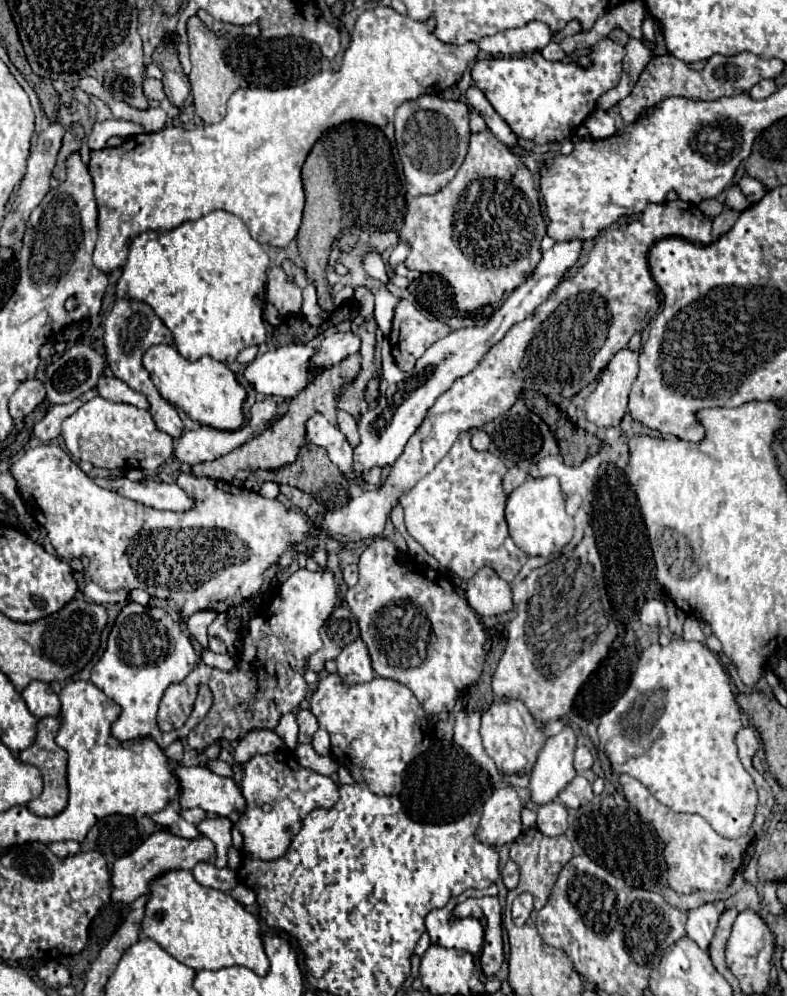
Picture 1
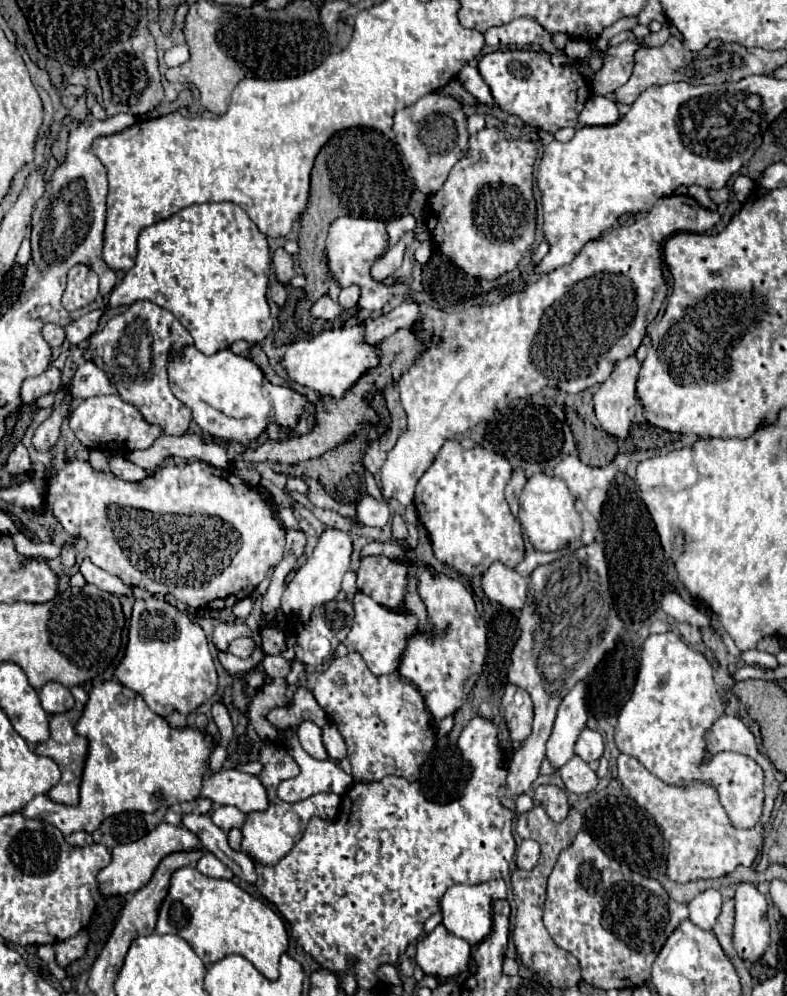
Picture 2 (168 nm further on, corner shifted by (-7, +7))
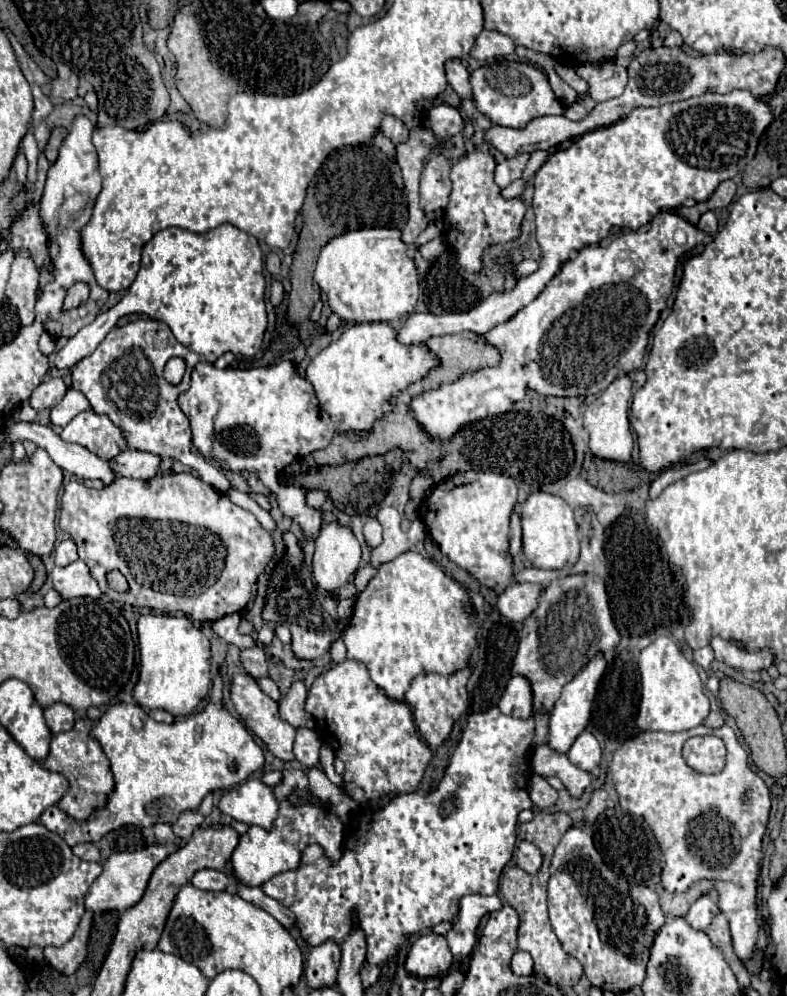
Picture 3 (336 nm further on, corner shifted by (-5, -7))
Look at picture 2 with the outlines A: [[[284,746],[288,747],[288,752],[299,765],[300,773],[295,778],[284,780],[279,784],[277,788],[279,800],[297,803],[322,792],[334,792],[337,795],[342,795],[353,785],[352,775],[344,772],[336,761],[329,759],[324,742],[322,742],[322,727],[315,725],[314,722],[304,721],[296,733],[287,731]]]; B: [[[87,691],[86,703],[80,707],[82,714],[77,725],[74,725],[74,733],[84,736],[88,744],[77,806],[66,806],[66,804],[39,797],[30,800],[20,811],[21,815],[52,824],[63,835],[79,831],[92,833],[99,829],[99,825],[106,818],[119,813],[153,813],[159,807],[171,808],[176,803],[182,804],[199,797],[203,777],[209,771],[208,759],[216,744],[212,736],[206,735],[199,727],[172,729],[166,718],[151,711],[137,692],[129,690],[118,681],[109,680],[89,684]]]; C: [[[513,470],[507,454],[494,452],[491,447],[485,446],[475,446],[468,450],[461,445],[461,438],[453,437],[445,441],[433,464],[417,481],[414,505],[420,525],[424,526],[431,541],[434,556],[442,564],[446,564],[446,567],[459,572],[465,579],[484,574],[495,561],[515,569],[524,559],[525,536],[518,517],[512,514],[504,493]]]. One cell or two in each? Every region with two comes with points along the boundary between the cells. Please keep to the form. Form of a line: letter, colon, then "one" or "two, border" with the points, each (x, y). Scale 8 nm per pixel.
A: two, border (296, 733), (300, 746), (311, 756), (317, 759), (328, 759)
B: one
C: one

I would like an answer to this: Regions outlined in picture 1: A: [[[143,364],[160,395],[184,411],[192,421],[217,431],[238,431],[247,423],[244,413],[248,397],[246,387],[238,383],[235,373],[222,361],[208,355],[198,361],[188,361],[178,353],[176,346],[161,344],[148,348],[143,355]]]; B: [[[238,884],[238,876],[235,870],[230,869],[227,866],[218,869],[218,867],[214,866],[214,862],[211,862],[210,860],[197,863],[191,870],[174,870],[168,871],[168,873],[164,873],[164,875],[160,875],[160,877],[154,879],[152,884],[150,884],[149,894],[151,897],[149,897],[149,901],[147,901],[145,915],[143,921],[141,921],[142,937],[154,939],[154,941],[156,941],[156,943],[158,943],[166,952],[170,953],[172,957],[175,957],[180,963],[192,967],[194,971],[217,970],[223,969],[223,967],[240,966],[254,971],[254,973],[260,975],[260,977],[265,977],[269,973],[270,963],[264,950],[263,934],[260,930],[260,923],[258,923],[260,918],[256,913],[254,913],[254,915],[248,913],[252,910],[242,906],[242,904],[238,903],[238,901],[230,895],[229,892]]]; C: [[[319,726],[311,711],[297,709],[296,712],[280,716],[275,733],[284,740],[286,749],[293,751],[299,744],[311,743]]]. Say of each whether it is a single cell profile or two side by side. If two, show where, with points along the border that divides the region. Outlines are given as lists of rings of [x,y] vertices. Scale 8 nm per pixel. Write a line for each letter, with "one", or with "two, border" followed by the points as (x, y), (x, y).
A: one
B: two, border (191, 870), (190, 872), (193, 877), (204, 886), (228, 892)
C: two, border (295, 712), (295, 720), (298, 726), (296, 739), (299, 743)

